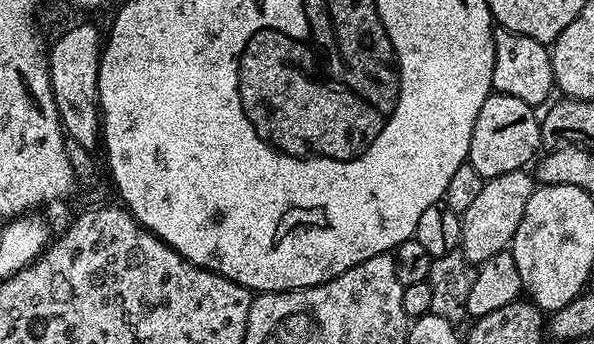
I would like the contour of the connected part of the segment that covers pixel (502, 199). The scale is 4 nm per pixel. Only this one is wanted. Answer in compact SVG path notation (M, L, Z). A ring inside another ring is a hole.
M524 169L485 180L482 191L474 198L471 207L466 207L460 218L459 252L463 253L467 261L485 261L490 259L490 255L498 255L498 251L511 246L514 231L518 231L518 223L522 223L522 215L526 211L526 203L533 188L533 174Z

